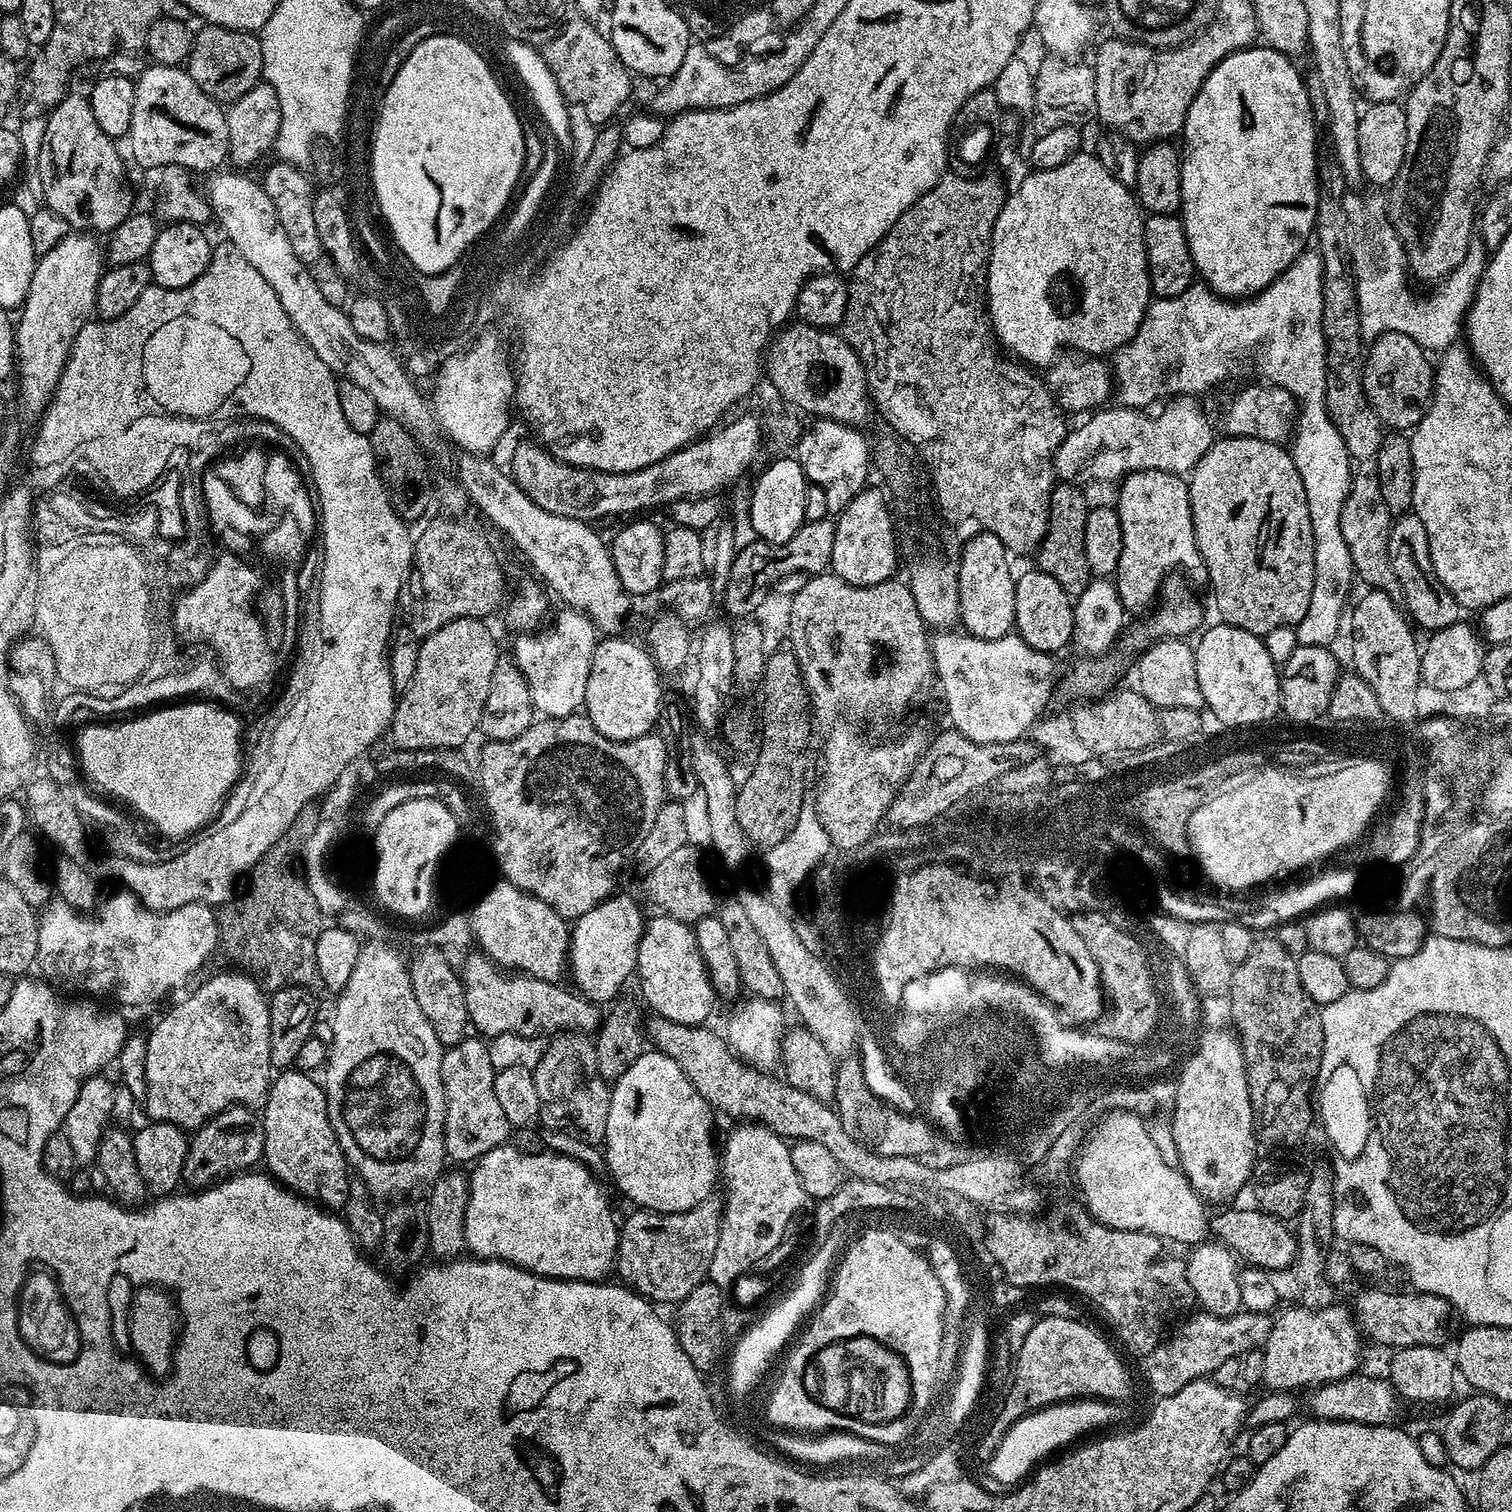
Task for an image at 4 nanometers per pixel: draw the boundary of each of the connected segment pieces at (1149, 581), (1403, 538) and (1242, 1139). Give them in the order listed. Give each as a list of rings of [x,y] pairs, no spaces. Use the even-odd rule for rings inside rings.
[[[1142,470],[1132,472],[1119,481],[1120,497],[1114,500],[1118,518],[1122,522],[1122,558],[1118,558],[1118,570],[1114,583],[1118,598],[1122,598],[1125,613],[1147,613],[1157,603],[1161,585],[1173,570],[1179,570],[1189,581],[1207,581],[1208,571],[1202,562],[1202,554],[1194,538],[1192,511],[1188,497],[1188,482],[1183,475],[1162,470]]]
[[[1400,514],[1392,521],[1390,530],[1390,566],[1394,566],[1394,574],[1398,582],[1402,582],[1404,591],[1403,607],[1413,625],[1428,628],[1429,633],[1442,630],[1459,621],[1462,609],[1459,602],[1442,586],[1438,574],[1434,570],[1434,562],[1430,558],[1430,538],[1426,534],[1426,526],[1422,526],[1422,518],[1414,514]]]
[[[1212,1028],[1204,1037],[1200,1036],[1195,1041],[1190,1055],[1179,1069],[1176,1101],[1172,1104],[1172,1144],[1176,1147],[1177,1158],[1180,1159],[1178,1167],[1205,1202],[1228,1200],[1231,1196],[1238,1195],[1240,1187],[1243,1184],[1245,1187],[1251,1181],[1252,1167],[1258,1159],[1258,1125],[1252,1115],[1244,1055],[1235,1031],[1225,1028]]]

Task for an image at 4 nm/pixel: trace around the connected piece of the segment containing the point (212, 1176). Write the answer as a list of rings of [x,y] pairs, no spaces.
[[[242,1104],[222,1110],[191,1133],[184,1163],[183,1183],[192,1190],[203,1190],[230,1176],[247,1173],[264,1158],[264,1121]]]

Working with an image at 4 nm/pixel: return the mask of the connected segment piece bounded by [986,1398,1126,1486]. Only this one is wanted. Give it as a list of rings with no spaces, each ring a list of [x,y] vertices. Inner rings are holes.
[[[1082,1398],[1037,1409],[1030,1415],[1024,1416],[1008,1432],[1005,1432],[1002,1442],[995,1445],[991,1451],[993,1454],[986,1465],[986,1471],[1007,1486],[1017,1485],[1054,1450],[1061,1451],[1064,1447],[1075,1443],[1074,1440],[1086,1432],[1108,1426],[1115,1421],[1122,1421],[1126,1414],[1124,1406],[1120,1402]]]

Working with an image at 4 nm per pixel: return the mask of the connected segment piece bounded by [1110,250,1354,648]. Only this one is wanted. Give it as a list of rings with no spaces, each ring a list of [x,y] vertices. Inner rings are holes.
[[[1305,250],[1300,257],[1270,286],[1247,298],[1225,298],[1212,291],[1203,282],[1194,282],[1183,294],[1174,298],[1156,298],[1148,306],[1143,322],[1134,338],[1116,349],[1110,363],[1114,373],[1114,388],[1120,392],[1119,403],[1126,408],[1155,405],[1165,398],[1181,394],[1200,394],[1216,380],[1216,371],[1231,360],[1249,356],[1256,363],[1265,381],[1290,390],[1298,411],[1294,435],[1290,440],[1292,461],[1302,478],[1306,502],[1310,506],[1310,526],[1314,530],[1314,594],[1310,594],[1310,607],[1306,618],[1294,625],[1300,646],[1329,647],[1340,632],[1340,619],[1345,619],[1344,603],[1348,600],[1348,587],[1354,581],[1350,550],[1342,538],[1342,506],[1350,490],[1352,475],[1346,454],[1346,442],[1334,426],[1324,405],[1324,391],[1328,385],[1328,343],[1322,326],[1322,300],[1324,298],[1324,260],[1319,251]]]

